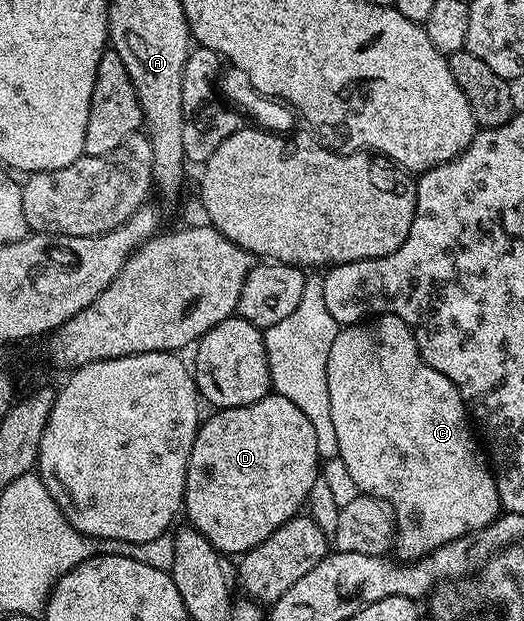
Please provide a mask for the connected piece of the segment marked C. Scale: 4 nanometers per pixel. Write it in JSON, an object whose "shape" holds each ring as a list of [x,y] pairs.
{"shape":[[[382,313],[363,323],[343,326],[337,332],[328,355],[328,390],[330,391],[330,415],[334,415],[334,435],[338,435],[338,459],[346,463],[349,471],[358,475],[361,494],[378,497],[391,506],[394,518],[394,553],[396,549],[395,556],[401,562],[416,561],[435,549],[442,548],[443,545],[464,539],[467,533],[476,533],[479,529],[486,528],[495,519],[496,512],[501,512],[502,506],[495,476],[482,452],[477,434],[470,428],[470,414],[464,400],[460,398],[460,390],[456,388],[453,381],[446,379],[446,375],[434,371],[434,367],[430,367],[430,363],[422,359],[412,328],[403,319],[395,317],[393,313]]]}

